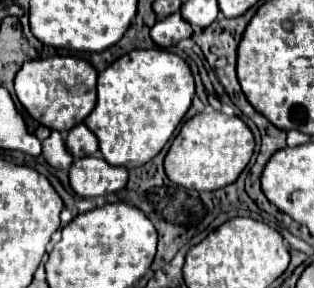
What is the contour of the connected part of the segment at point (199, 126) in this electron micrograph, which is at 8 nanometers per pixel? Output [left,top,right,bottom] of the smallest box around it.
[164,111,254,191]

